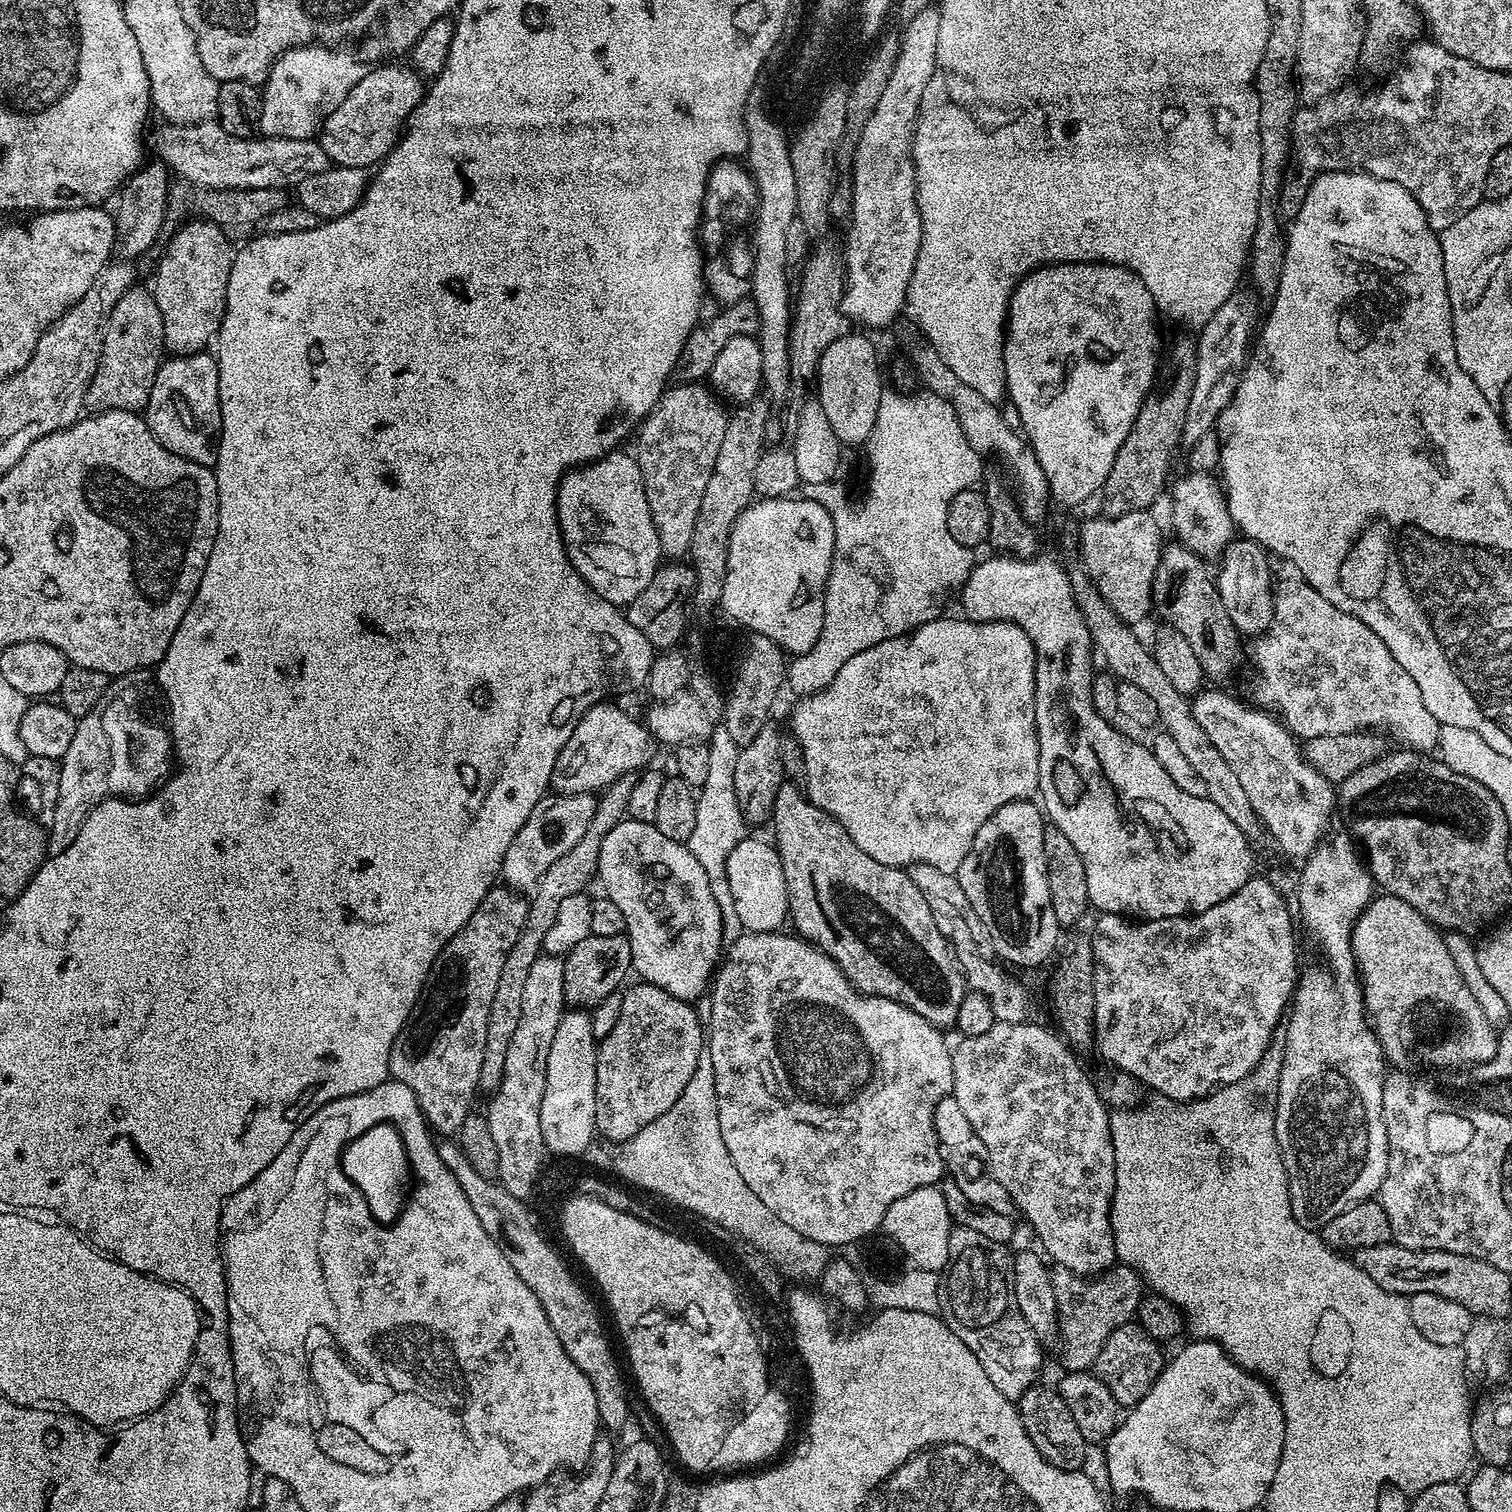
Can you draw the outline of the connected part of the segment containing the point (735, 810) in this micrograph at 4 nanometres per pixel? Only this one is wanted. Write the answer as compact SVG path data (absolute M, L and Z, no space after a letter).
M717 723L708 737L709 773L706 774L706 782L697 793L697 821L694 822L693 833L686 841L688 849L694 858L698 859L709 879L710 890L720 906L722 914L723 942L730 945L737 941L745 933L745 928L740 922L738 912L733 906L733 898L730 894L730 884L726 872L727 858L738 843L745 839L748 830L744 812L738 806L738 798L734 792L734 769L738 760L740 747L728 733L724 723Z

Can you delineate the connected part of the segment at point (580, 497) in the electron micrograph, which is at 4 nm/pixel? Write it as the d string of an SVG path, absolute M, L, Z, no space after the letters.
M624 450L609 452L600 460L564 473L556 487L556 517L574 570L606 602L627 606L650 586L662 553L635 455L627 456Z

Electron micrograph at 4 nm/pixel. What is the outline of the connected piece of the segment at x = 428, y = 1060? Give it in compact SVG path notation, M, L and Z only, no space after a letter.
M493 886L488 891L486 898L478 902L478 910L470 914L466 926L446 942L432 963L424 989L420 991L408 1021L402 1026L398 1038L394 1038L388 1067L391 1079L414 1090L414 1098L428 1121L429 1129L436 1134L441 1132L441 1137L455 1137L473 1111L472 1099L478 1096L482 1054L486 1050L486 1017L490 1014L490 1002L494 1002L494 990L498 990L498 977L502 974L506 954L510 954L510 946L518 942L518 934L522 934L528 917L529 901L523 899L525 897L519 891L508 886Z

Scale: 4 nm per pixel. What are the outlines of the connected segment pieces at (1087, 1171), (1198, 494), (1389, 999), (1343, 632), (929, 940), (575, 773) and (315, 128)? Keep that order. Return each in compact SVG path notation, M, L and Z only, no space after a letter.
M997 1023L986 1034L961 1039L952 1052L951 1095L958 1098L962 1114L986 1146L988 1169L1010 1194L1015 1211L1021 1212L1036 1231L1039 1247L1074 1274L1098 1277L1117 1263L1112 1237L1116 1163L1108 1121L1110 1109L1102 1102L1093 1077L1088 1077L1076 1061L1077 1053L1053 1029L1052 1033L1032 1023Z
M1189 471L1172 488L1172 524L1176 527L1179 543L1199 556L1220 558L1234 539L1234 525L1230 518L1228 499L1224 497L1221 481L1207 471Z
M1380 894L1369 900L1368 905L1356 917L1352 926L1352 953L1356 959L1358 979L1364 990L1364 1006L1370 1017L1372 1031L1375 1032L1380 1049L1384 1052L1385 1061L1393 1069L1413 1070L1412 1068L1419 1068L1420 1070L1428 1070L1432 1068L1428 1060L1462 1060L1466 1066L1479 1066L1496 1057L1497 1029L1486 1018L1486 1014L1482 1014L1482 1006L1478 1006L1478 998L1473 998L1470 995L1470 990L1466 990L1466 982L1462 978L1458 966L1454 966L1454 958L1450 958L1450 950L1446 950L1446 942L1441 929L1430 923L1421 912L1414 910L1414 906L1410 906L1410 902L1387 894Z
M1293 578L1293 580L1284 580L1275 585L1275 596L1273 598L1273 620L1263 633L1255 637L1256 643L1256 700L1255 703L1261 709L1267 710L1269 713L1275 714L1280 723L1286 727L1289 732L1301 741L1310 738L1318 738L1326 734L1346 734L1347 732L1362 732L1365 730L1384 730L1380 728L1389 728L1392 736L1396 740L1401 740L1401 745L1407 746L1409 749L1415 750L1421 754L1428 754L1436 748L1438 742L1438 734L1440 733L1440 724L1434 718L1434 714L1430 714L1430 710L1426 710L1426 702L1422 702L1422 694L1418 694L1418 685L1414 683L1414 678L1410 678L1410 674L1406 674L1406 670L1402 670L1402 666L1398 666L1398 662L1394 658L1394 654L1390 654L1390 650L1386 646L1386 642L1382 642L1382 638L1378 638L1378 634L1374 634L1374 630L1370 630L1370 626L1366 626L1362 622L1358 622L1358 618L1354 618L1350 614L1346 614L1342 610L1338 610L1334 606L1330 606L1330 602L1326 602L1326 598L1322 598L1322 594L1318 594L1318 590L1311 588L1305 580Z
M829 812L816 816L812 824L816 824L816 832L808 832L808 844L812 844L812 848L792 848L796 840L804 840L796 828L780 828L779 836L774 838L785 871L790 924L797 928L793 929L809 944L826 953L864 995L890 998L914 1010L914 1014L922 1014L922 1018L935 1028L951 1029L958 1018L958 1006L962 1006L965 978L953 945L948 943L942 930L934 926L934 914L930 914L922 890L910 882L904 868L891 868L882 862L874 862L870 854L862 854L854 838L846 834L844 827Z
M616 702L595 704L574 726L574 734L558 754L552 770L553 793L574 796L579 792L595 793L613 784L620 775L643 769L652 756L654 737L643 723L627 716Z
M320 42L301 44L288 49L287 52L280 53L272 61L272 69L267 80L262 85L262 122L260 132L266 136L274 138L298 138L299 140L311 140L324 127L324 119L338 106L342 106L342 98L358 86L358 82L366 71L365 65L360 65L360 60L356 56L351 56L348 52L336 52L335 47L325 46Z

